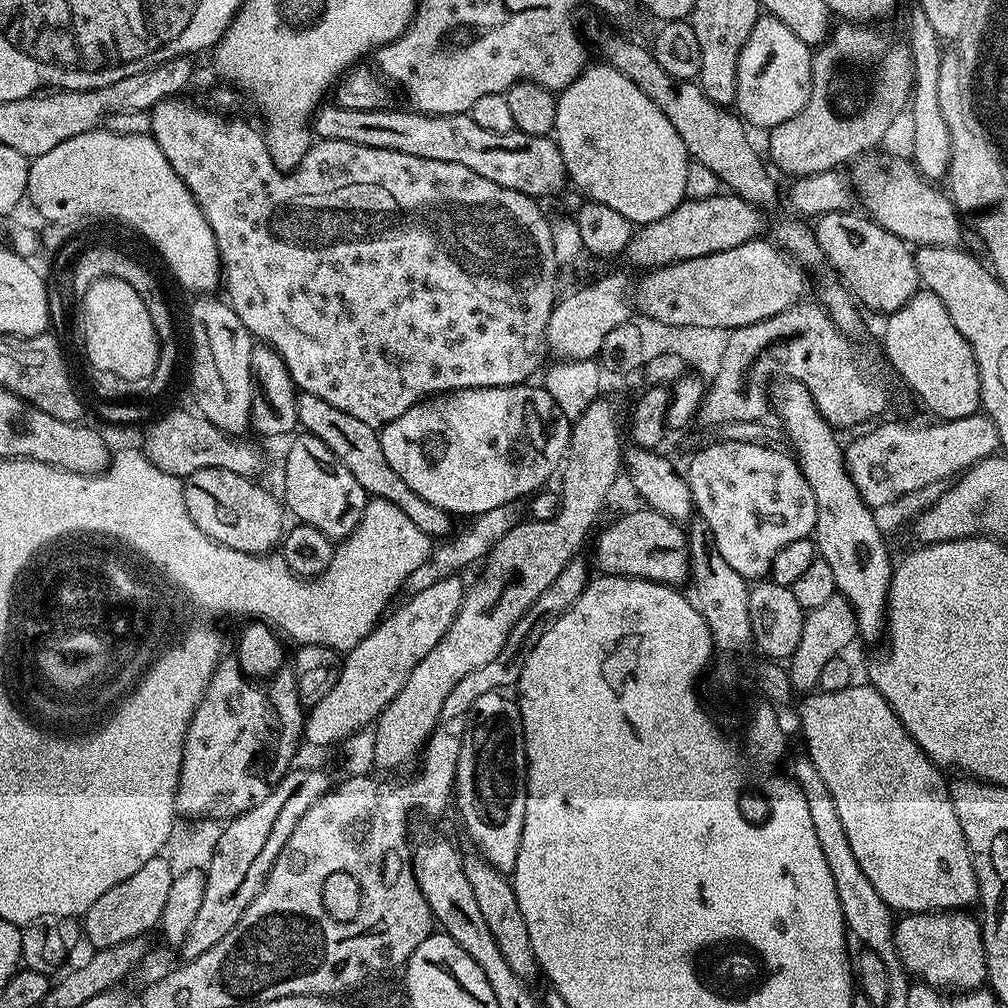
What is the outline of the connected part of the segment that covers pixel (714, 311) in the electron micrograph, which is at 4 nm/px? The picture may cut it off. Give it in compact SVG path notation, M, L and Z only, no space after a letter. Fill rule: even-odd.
M771 239L748 240L734 250L722 250L689 260L679 260L677 264L665 264L647 273L640 288L640 308L645 317L657 319L666 326L724 327L731 330L762 322L782 314L787 308L795 308L801 303L804 292L805 269L801 268L782 248L777 248Z

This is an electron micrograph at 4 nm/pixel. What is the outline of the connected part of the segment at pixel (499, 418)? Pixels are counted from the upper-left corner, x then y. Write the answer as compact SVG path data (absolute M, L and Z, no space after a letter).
M525 382L511 384L505 388L463 388L457 392L442 392L429 396L420 403L410 406L410 410L406 410L406 414L394 418L394 422L379 429L382 454L386 454L386 462L390 462L390 466L394 466L394 474L398 474L398 478L402 478L402 482L406 482L406 486L410 486L410 490L414 490L414 494L418 494L418 498L426 498L426 502L434 502L434 506L438 506L453 517L475 518L486 510L510 503L514 500L512 492L529 491L528 493L531 493L533 491L532 480L548 480L552 475L552 479L557 475L558 469L568 455L568 440L572 436L569 418L566 414L562 414L558 402L554 402L554 398L550 398L550 394L545 388L537 385L535 388L534 385L535 383Z

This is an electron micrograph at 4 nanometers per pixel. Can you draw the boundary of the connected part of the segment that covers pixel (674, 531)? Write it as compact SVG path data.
M640 506L637 512L628 512L625 516L618 517L597 538L594 568L597 573L607 577L633 576L639 580L657 580L659 584L683 585L683 580L687 581L690 576L689 544L685 529L677 521L663 516L661 512L656 512L647 506Z

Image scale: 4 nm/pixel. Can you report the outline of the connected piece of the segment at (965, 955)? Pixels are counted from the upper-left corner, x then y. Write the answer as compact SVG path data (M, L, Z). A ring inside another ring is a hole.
M953 910L951 912L914 912L901 915L895 921L896 953L904 969L908 971L909 977L937 990L949 988L952 994L963 994L983 989L988 978L984 937L981 921L977 917L975 920L971 916L972 914L968 910Z

